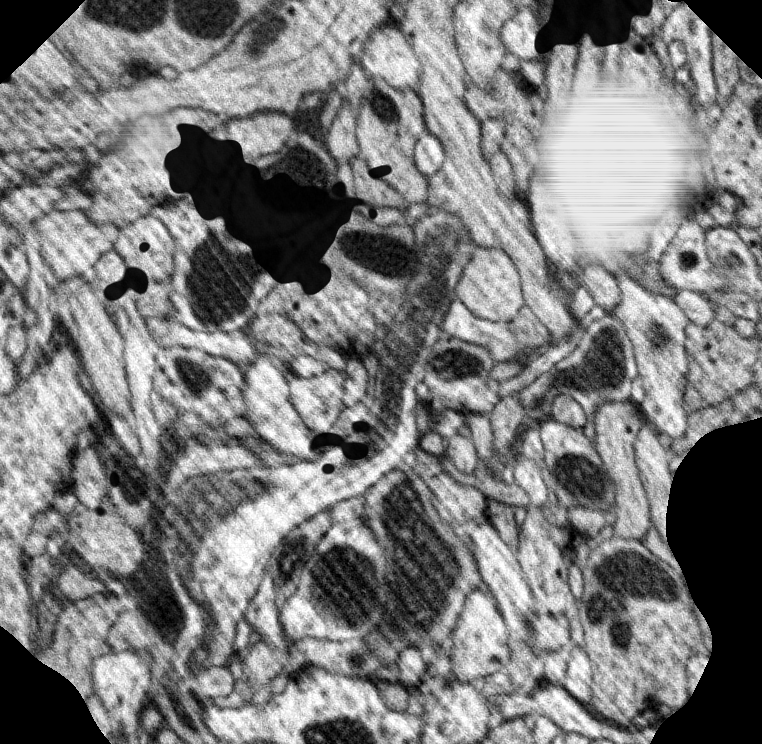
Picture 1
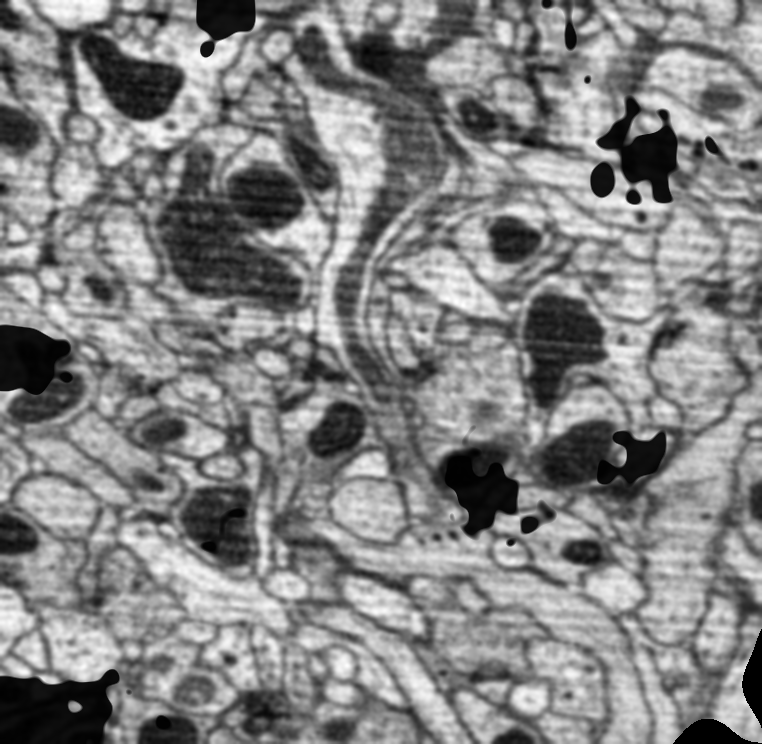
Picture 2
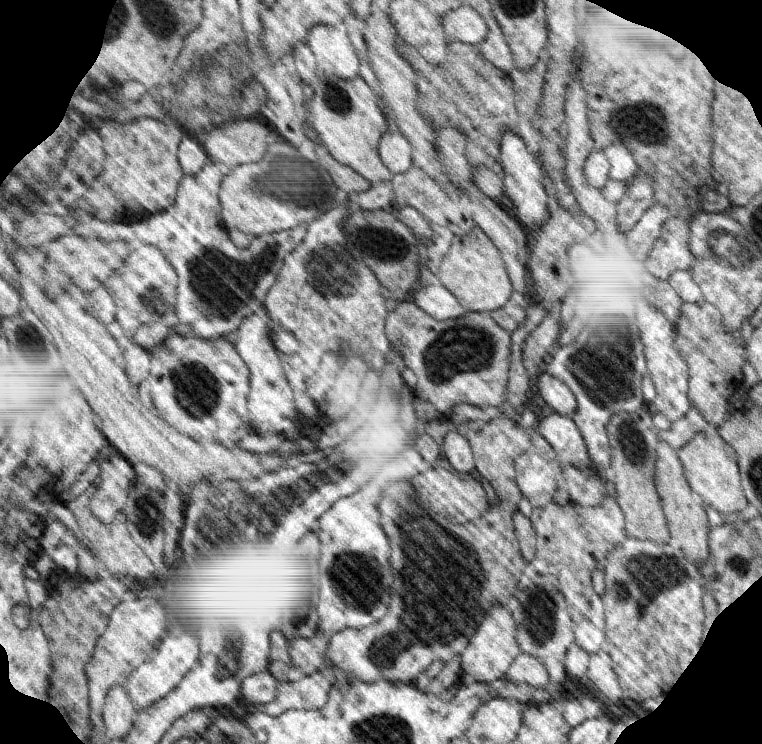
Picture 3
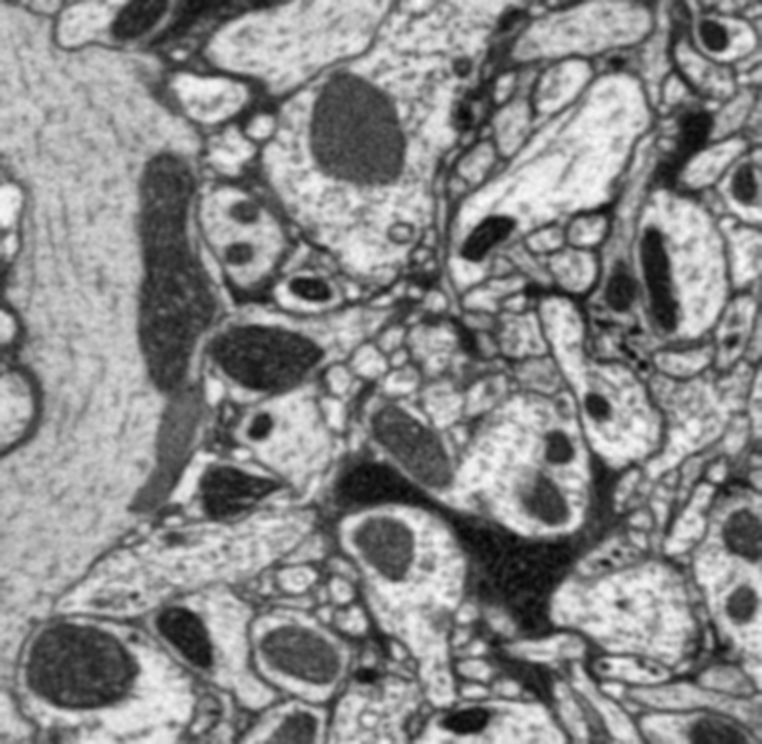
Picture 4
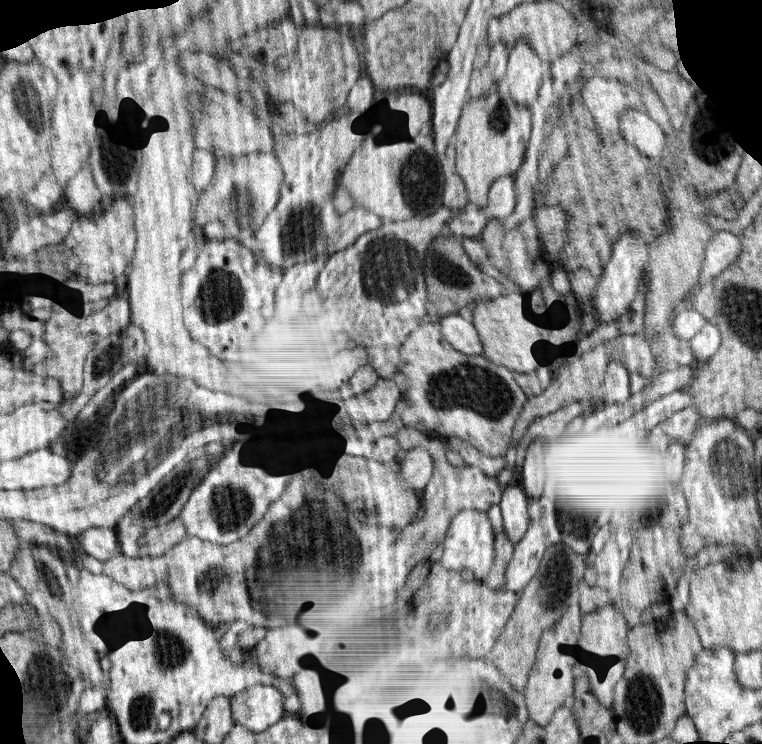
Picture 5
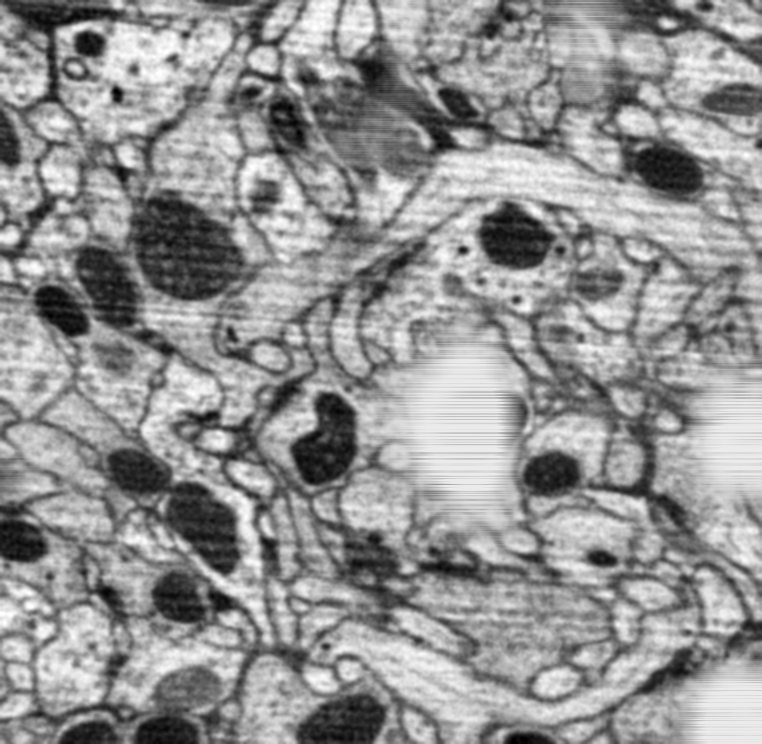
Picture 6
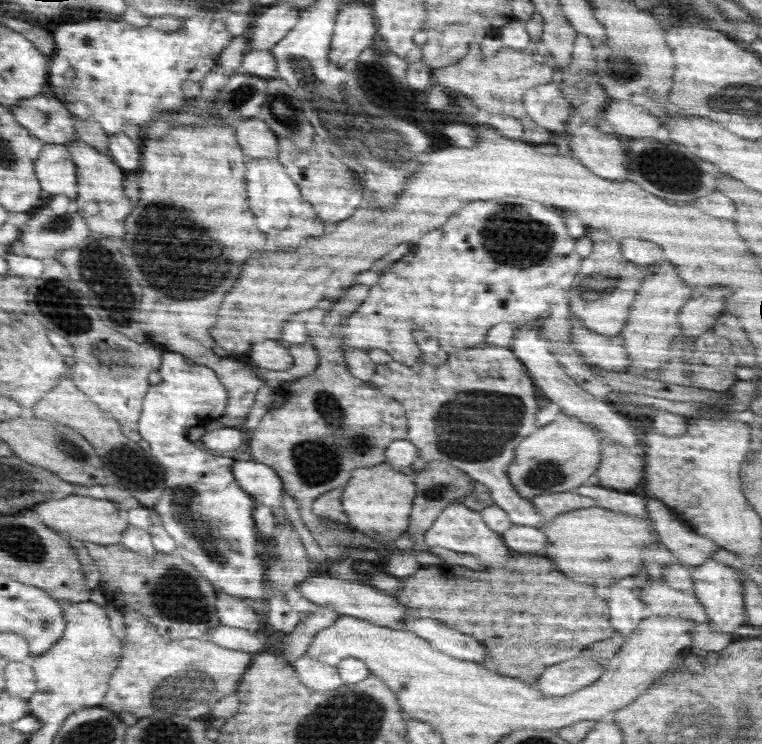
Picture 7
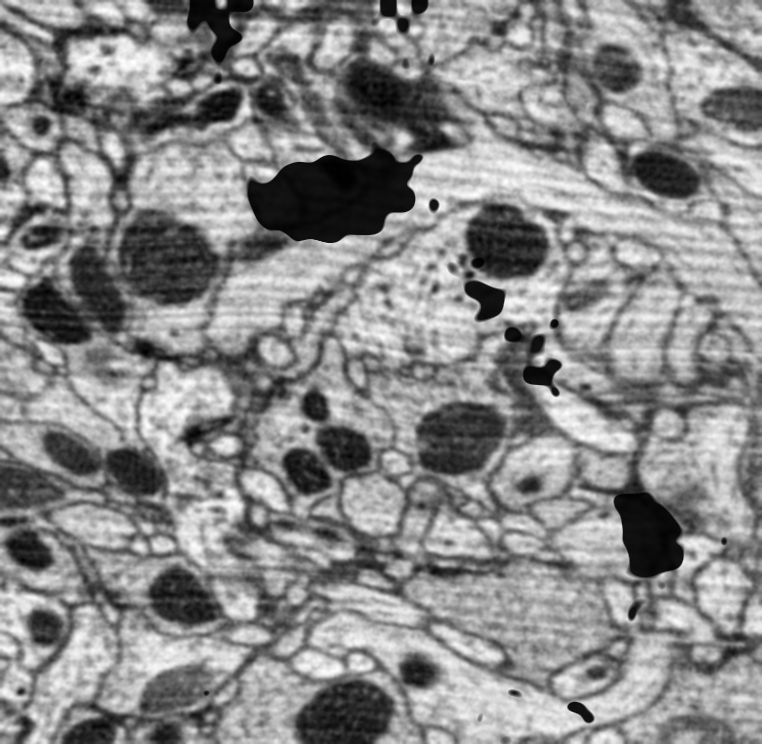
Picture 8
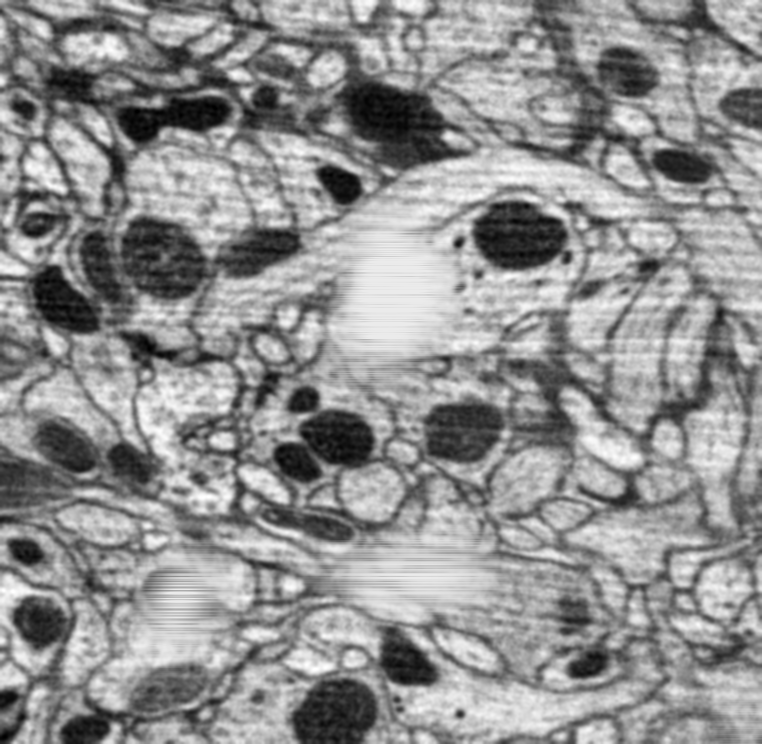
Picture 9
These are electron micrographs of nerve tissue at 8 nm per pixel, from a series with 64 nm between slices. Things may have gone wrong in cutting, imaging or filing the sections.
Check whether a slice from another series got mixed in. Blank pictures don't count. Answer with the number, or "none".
4

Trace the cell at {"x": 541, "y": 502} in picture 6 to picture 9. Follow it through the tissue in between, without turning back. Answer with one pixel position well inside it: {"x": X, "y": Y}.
{"x": 562, "y": 515}

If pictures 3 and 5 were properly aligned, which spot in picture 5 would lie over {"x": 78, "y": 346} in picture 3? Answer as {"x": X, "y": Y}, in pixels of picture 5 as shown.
{"x": 156, "y": 188}

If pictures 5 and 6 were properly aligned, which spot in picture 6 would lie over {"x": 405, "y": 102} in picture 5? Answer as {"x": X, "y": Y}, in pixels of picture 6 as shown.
{"x": 643, "y": 463}

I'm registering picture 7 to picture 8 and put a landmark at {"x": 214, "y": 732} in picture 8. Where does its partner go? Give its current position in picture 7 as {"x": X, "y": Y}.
{"x": 214, "y": 739}

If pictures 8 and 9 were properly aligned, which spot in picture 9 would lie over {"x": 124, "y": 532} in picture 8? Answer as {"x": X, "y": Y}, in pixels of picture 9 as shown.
{"x": 120, "y": 527}

